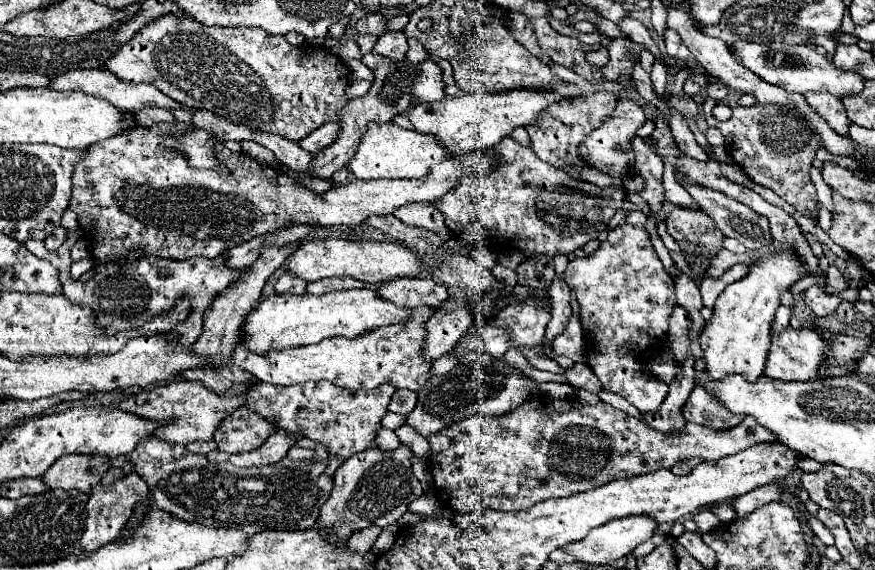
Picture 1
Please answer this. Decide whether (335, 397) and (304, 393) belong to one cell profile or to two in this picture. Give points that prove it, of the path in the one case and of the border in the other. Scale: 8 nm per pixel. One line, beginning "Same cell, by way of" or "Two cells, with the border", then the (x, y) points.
Same cell, by way of (319, 395)

